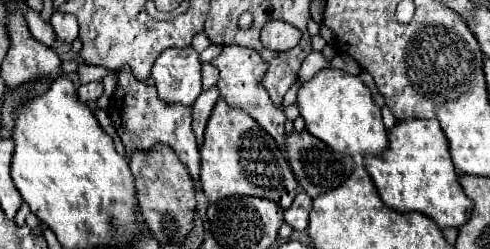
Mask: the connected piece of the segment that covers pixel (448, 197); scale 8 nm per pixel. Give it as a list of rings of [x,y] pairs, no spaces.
[[[411,119],[411,121],[397,121],[395,127],[391,131],[387,131],[389,137],[389,145],[387,149],[379,155],[379,157],[365,157],[365,169],[371,175],[381,201],[395,209],[395,211],[421,211],[427,217],[431,217],[441,229],[445,227],[461,227],[467,219],[469,219],[469,211],[473,211],[473,203],[471,199],[463,193],[459,181],[457,181],[457,173],[447,149],[447,137],[441,133],[439,121],[435,119]]]

